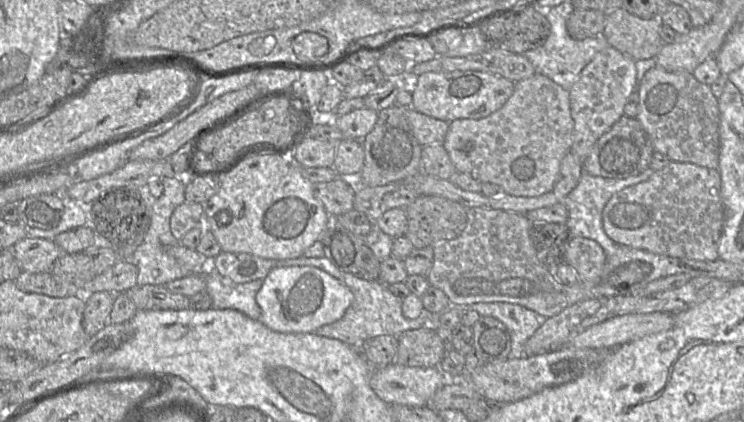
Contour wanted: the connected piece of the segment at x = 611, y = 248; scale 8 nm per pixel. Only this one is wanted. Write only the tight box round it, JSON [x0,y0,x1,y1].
[560,166,655,256]

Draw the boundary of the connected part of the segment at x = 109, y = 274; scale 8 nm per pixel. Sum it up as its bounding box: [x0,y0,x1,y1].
[87,260,138,293]

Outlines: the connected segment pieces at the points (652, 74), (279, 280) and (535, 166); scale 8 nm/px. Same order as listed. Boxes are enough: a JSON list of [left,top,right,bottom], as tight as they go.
[[636,65,720,169],[256,266,354,333],[443,73,573,197]]

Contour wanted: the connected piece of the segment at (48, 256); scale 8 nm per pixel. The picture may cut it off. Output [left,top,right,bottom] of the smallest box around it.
[12,238,62,272]

